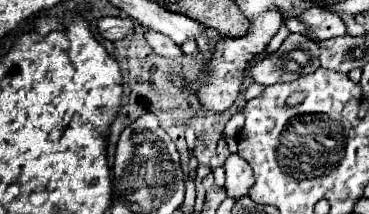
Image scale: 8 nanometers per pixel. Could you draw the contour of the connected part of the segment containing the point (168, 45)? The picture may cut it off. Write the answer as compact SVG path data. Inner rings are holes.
M144 29L144 37L156 49L156 53L162 55L162 57L180 57L180 55L184 55L176 43L172 43L166 35L162 35L158 31Z

